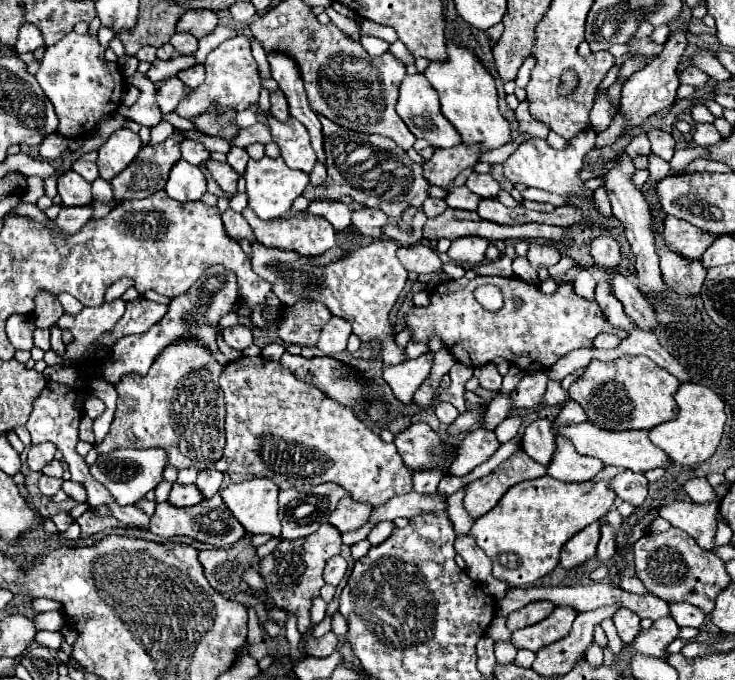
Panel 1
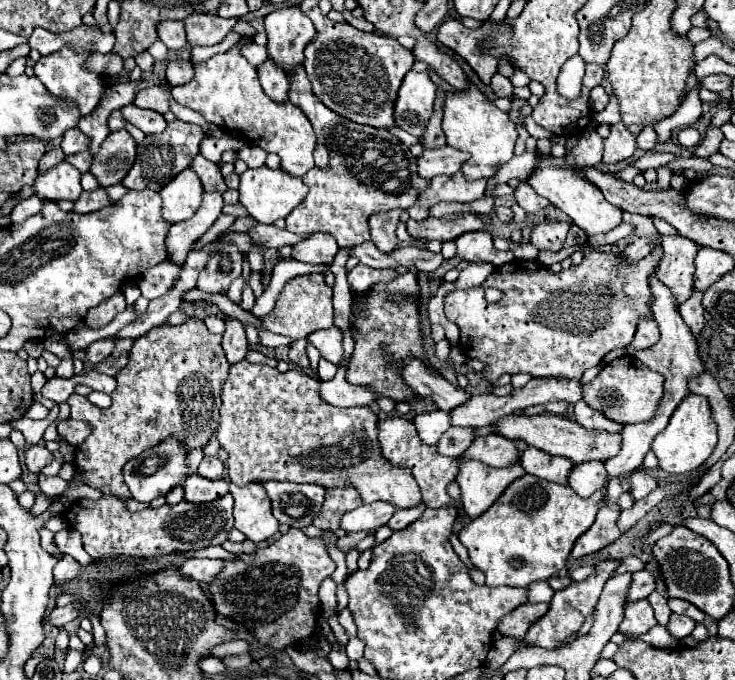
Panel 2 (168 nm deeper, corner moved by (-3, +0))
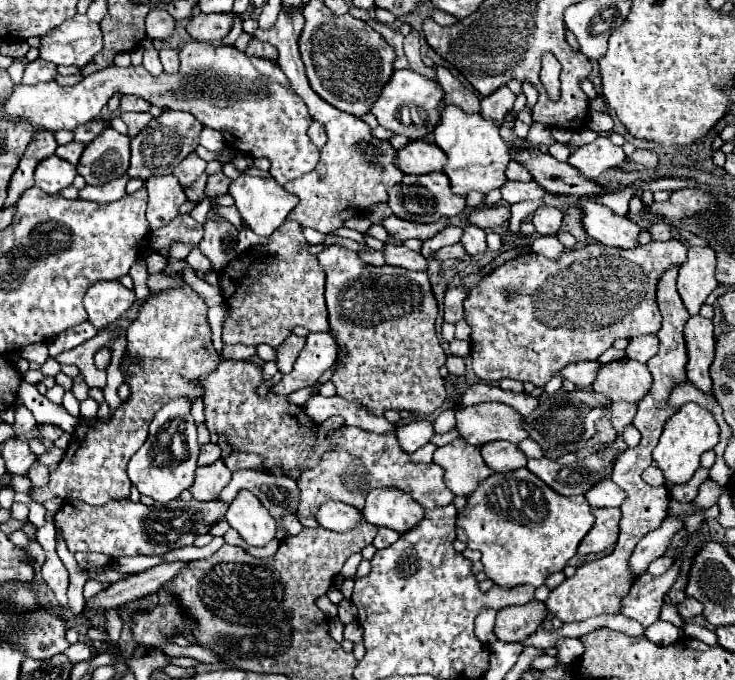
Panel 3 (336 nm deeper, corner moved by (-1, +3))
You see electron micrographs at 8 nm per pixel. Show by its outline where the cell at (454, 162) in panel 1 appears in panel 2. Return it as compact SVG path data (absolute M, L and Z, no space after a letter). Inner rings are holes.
M447 146L431 148L431 150L425 148L423 154L417 156L417 170L419 170L419 176L425 180L431 180L441 174L453 176L455 172L459 172L465 158L467 154L455 152L455 148L447 148Z

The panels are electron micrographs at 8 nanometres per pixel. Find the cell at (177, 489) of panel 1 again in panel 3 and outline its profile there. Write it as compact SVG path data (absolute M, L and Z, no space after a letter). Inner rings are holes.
M219 459L213 465L199 467L195 473L195 483L191 485L191 495L197 501L213 501L219 497L223 487L229 483L231 473L225 469L225 463Z

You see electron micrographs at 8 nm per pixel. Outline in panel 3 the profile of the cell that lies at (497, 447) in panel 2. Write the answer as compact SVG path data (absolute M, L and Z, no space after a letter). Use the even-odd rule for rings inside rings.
M491 441L491 443L481 445L479 449L481 449L485 463L493 471L499 471L499 473L525 467L525 463L527 463L525 453L511 441Z

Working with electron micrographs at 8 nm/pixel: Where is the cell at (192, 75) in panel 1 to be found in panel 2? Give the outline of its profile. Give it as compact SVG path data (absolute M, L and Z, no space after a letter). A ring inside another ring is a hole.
M171 60L167 64L167 82L171 86L177 86L177 84L187 84L193 76L193 66L189 60Z

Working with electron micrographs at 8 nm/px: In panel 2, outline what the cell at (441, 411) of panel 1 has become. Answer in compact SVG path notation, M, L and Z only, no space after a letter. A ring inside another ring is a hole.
M443 410L417 414L413 418L413 424L415 424L419 440L423 444L431 444L431 446L435 446L439 442L439 438L443 436L443 432L451 426L449 424L449 412L443 412Z

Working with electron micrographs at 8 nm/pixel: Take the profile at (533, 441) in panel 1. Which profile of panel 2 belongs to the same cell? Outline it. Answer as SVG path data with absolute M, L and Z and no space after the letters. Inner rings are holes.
M527 448L521 454L521 466L527 474L567 486L567 478L569 478L571 468L575 466L575 462L567 460L567 458L547 456L547 452L539 452L537 448Z

